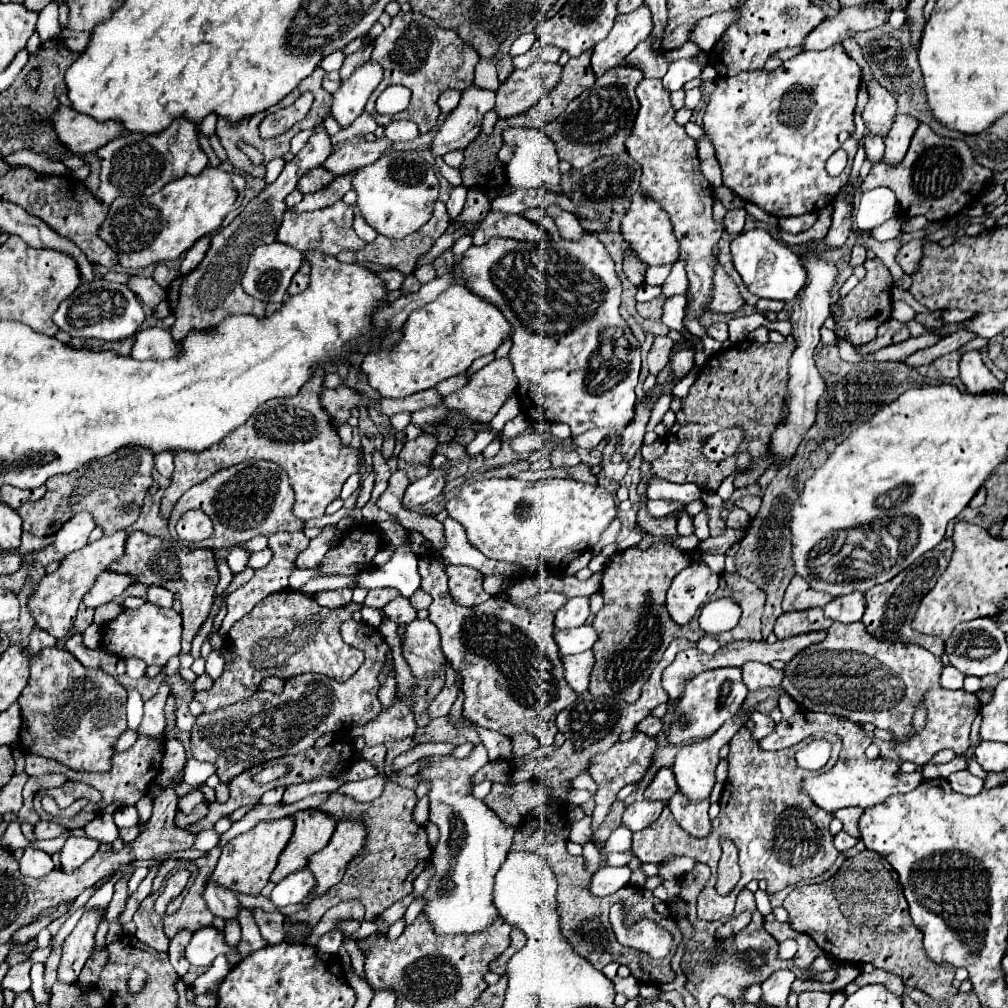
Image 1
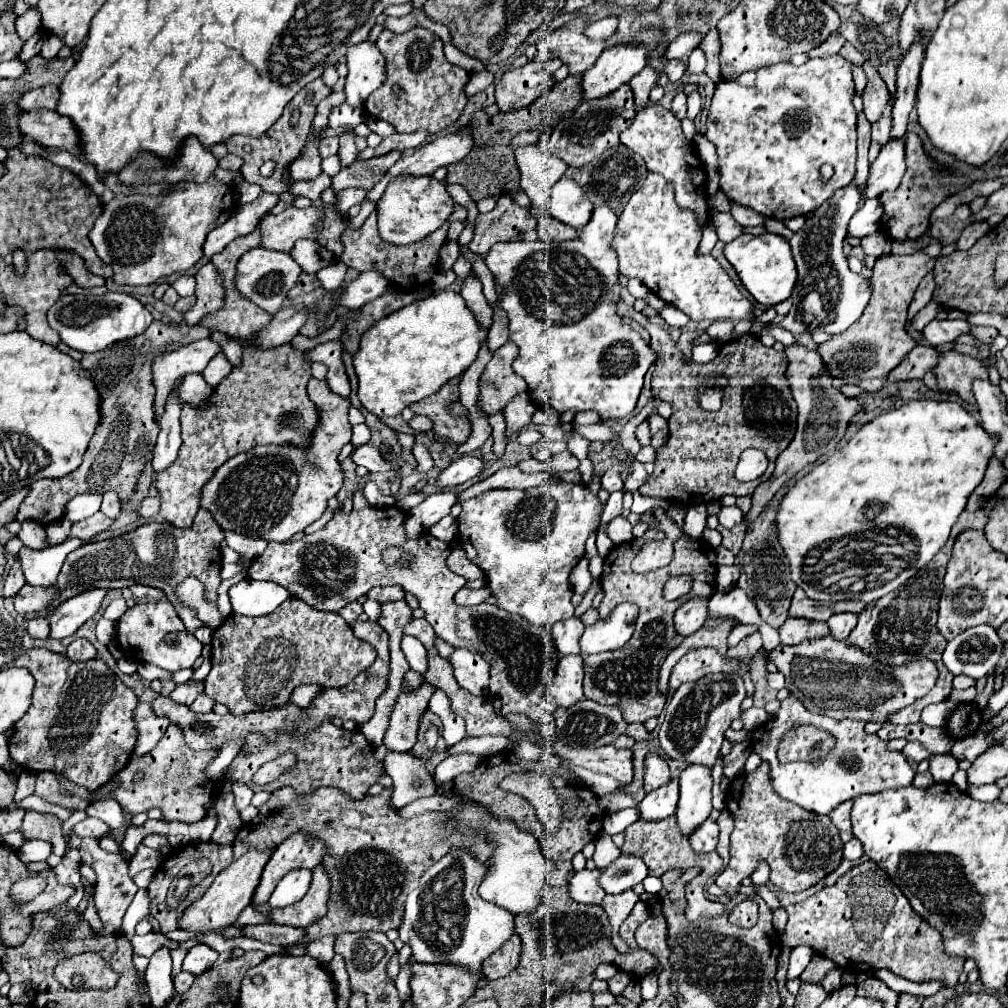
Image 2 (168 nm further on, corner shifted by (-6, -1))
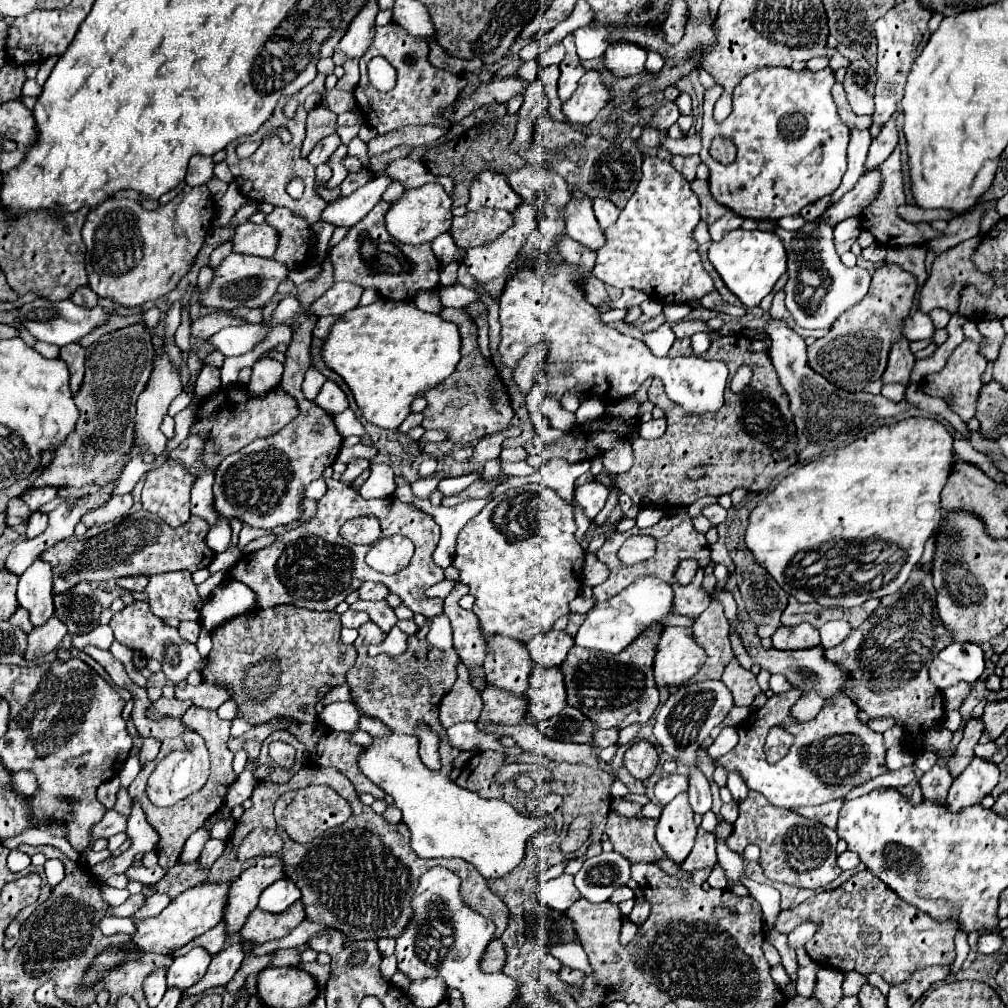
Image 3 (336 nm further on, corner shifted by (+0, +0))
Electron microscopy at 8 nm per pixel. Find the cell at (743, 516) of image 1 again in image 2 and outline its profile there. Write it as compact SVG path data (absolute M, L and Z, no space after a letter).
M723 506L723 508L719 510L719 514L717 514L719 524L725 526L725 528L733 528L735 524L739 524L741 516L743 516L743 512L741 512L737 506Z

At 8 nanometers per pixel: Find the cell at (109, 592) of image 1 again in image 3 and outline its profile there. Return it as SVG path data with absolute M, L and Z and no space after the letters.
M49 617L43 625L39 625L39 629L33 629L27 637L29 637L29 645L25 649L27 659L33 657L43 657L49 651L53 651L59 641L67 635L67 627L63 625L63 621L59 621L59 617Z

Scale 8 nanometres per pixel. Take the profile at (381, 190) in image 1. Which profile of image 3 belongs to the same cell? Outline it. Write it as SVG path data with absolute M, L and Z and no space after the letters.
M427 183L417 189L405 189L403 195L391 203L387 215L385 215L385 227L391 233L393 239L401 243L425 243L433 241L437 235L451 229L451 197L443 191L439 183Z

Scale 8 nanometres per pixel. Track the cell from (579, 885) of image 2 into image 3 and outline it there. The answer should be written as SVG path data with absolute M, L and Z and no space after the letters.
M561 875L541 885L539 889L541 901L557 911L567 911L575 901L579 901L579 889L575 889L573 875Z

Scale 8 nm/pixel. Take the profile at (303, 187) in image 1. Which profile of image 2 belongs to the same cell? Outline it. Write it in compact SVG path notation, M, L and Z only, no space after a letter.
M313 130L307 138L303 154L291 164L291 176L295 180L309 180L321 174L321 156L319 156L321 130Z

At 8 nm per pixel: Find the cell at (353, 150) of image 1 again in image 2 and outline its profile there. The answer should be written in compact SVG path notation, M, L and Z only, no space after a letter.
M417 130L417 132L411 132L411 134L393 134L393 136L387 136L383 138L383 142L377 146L377 148L365 148L359 158L361 160L367 160L367 158L375 158L375 156L383 156L391 150L415 150L419 148L423 142L427 142L429 138L429 132L425 130Z

